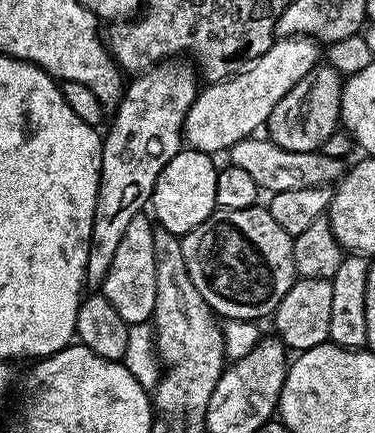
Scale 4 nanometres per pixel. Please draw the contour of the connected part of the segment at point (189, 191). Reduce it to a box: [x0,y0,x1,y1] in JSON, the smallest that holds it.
[149,149,219,237]

